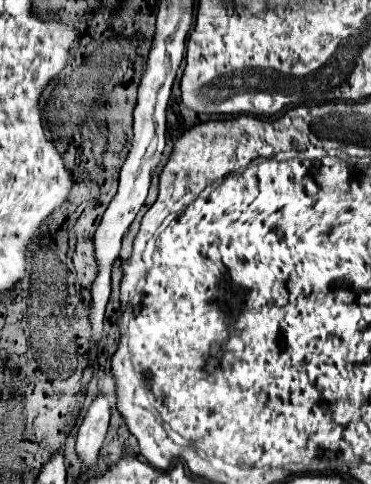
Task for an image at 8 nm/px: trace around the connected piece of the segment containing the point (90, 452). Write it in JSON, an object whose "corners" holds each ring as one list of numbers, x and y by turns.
{"corners":[[98,393,98,397,88,407,86,417,76,435,76,451,84,465,96,465,98,451,108,431,108,421,110,421,108,397,104,393]]}

